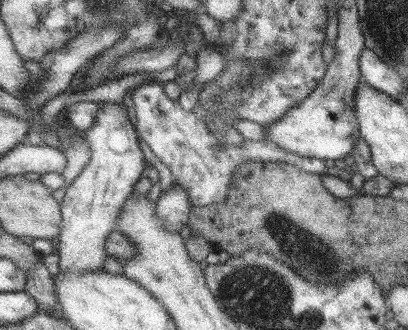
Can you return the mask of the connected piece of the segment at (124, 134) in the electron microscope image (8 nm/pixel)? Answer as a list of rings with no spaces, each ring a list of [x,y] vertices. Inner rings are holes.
[[[102,102],[92,128],[82,132],[91,153],[86,166],[64,187],[60,204],[61,229],[56,246],[60,275],[100,271],[103,268],[107,255],[105,240],[116,228],[122,205],[131,196],[132,186],[146,167],[136,135],[123,102]]]

